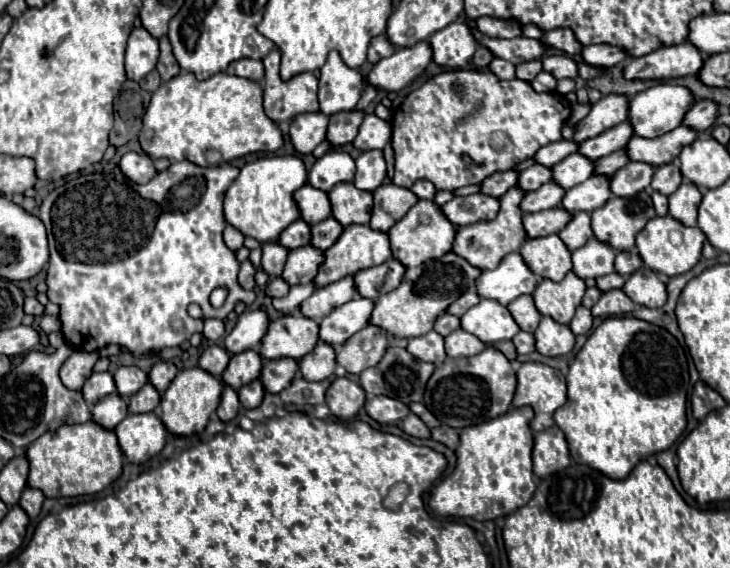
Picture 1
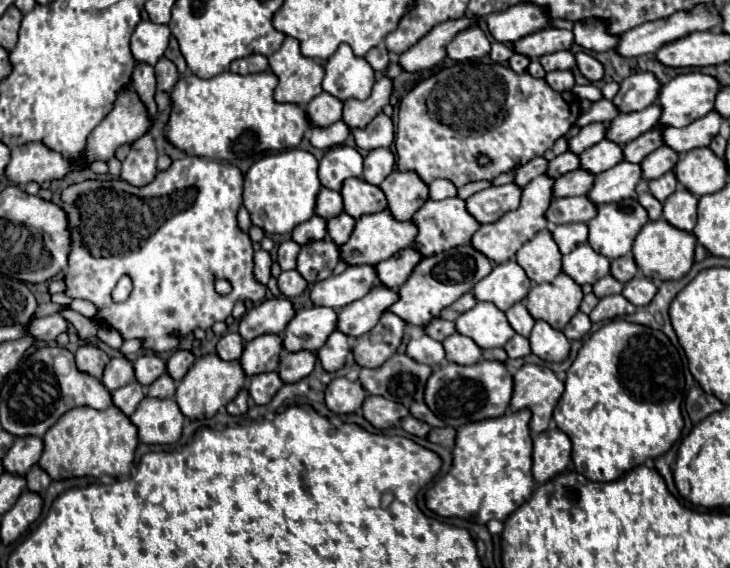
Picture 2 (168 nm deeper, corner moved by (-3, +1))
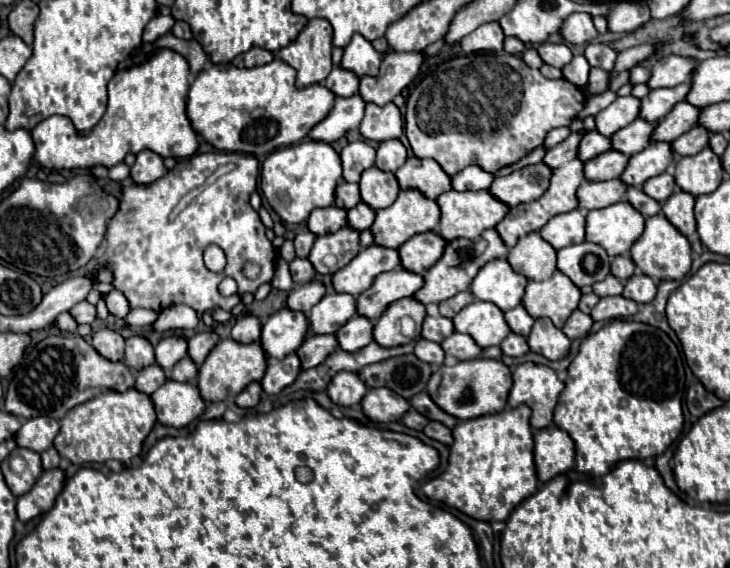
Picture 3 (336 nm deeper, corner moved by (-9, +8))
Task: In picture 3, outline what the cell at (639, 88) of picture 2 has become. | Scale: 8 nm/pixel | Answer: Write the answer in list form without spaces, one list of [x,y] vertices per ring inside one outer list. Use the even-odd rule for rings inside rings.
[[[662,56],[652,66],[652,78],[648,80],[650,88],[670,88],[682,82],[688,82],[698,66],[698,60],[690,56]]]

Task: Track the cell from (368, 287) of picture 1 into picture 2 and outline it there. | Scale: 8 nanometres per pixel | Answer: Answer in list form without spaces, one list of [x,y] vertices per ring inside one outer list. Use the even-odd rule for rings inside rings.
[[[406,247],[400,253],[392,255],[388,261],[378,263],[376,269],[376,277],[378,281],[388,287],[388,289],[396,289],[400,285],[404,285],[404,281],[410,277],[412,269],[416,267],[416,263],[420,261],[420,253],[416,253],[416,249]]]

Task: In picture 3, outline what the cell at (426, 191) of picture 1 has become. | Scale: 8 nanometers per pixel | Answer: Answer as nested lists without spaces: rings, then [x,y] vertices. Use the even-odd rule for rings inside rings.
[[[470,164],[452,178],[452,188],[454,190],[486,190],[494,182],[494,178],[496,176],[492,172],[482,170],[478,164]]]

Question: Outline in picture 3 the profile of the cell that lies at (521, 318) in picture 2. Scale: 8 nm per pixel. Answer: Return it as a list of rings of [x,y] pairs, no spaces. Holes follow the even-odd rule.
[[[522,304],[512,308],[512,310],[506,310],[504,318],[506,318],[510,330],[514,334],[520,334],[520,336],[528,336],[532,330],[532,324],[534,324],[534,318],[526,312],[526,308]]]

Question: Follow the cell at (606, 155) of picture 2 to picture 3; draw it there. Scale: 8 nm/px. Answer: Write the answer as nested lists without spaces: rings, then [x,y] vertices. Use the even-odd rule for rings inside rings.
[[[636,118],[632,124],[618,130],[618,134],[612,134],[612,138],[614,138],[612,148],[618,152],[624,152],[628,156],[638,154],[650,144],[654,128],[656,128],[654,122],[648,122],[644,118]]]

